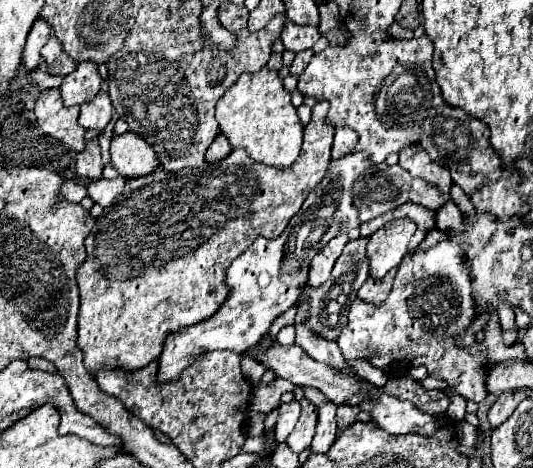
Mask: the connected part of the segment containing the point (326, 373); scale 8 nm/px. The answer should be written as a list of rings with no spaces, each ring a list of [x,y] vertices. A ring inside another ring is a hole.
[[[275,343],[273,347],[269,347],[267,351],[257,351],[257,349],[249,349],[247,355],[255,357],[257,361],[261,361],[265,367],[273,369],[277,373],[277,377],[283,377],[295,385],[301,385],[301,387],[315,387],[319,389],[331,403],[335,405],[341,405],[341,403],[347,403],[347,405],[357,405],[359,403],[359,395],[363,395],[363,389],[361,385],[355,387],[355,383],[351,383],[351,379],[339,379],[339,375],[335,375],[335,371],[331,371],[329,367],[323,367],[323,363],[315,363],[315,359],[311,359],[299,345],[279,345]]]

